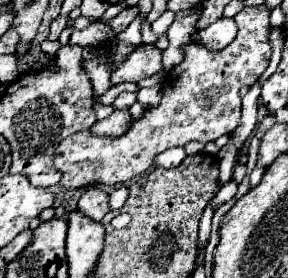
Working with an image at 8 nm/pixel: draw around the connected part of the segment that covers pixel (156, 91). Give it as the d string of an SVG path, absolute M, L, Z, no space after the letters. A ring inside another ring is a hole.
M160 85L150 87L150 89L140 89L140 91L138 91L138 101L140 101L144 107L154 107L156 103L160 103L160 97L162 97Z

